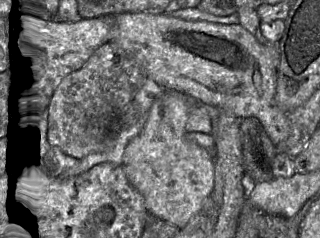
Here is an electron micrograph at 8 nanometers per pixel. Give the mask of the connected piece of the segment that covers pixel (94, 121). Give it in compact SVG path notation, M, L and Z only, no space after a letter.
M115 43L102 45L78 71L67 76L57 88L48 112L50 141L64 154L75 159L108 150L114 145L115 136L121 127L138 118L139 109L135 99L147 81L143 70L123 49Z

